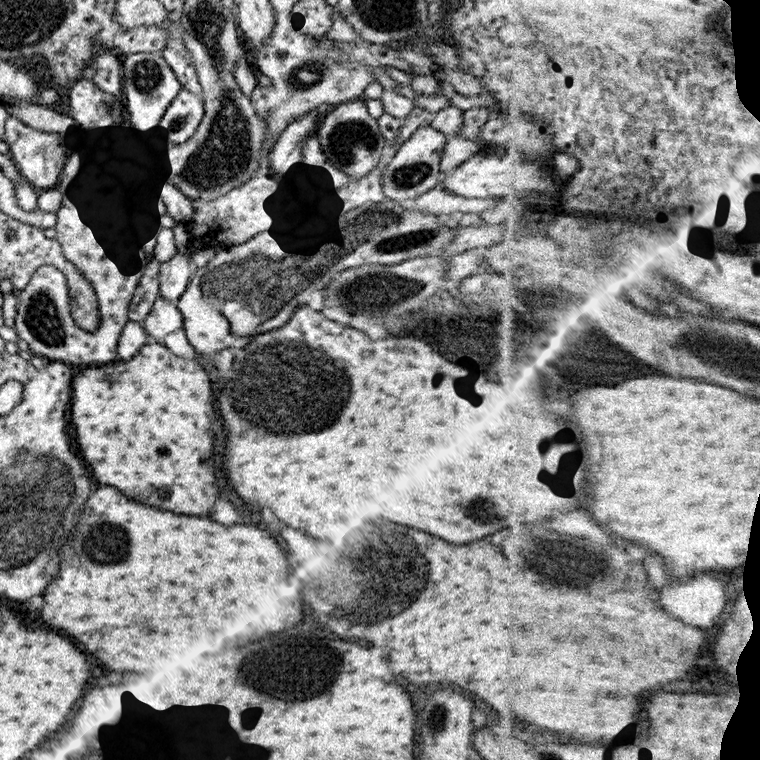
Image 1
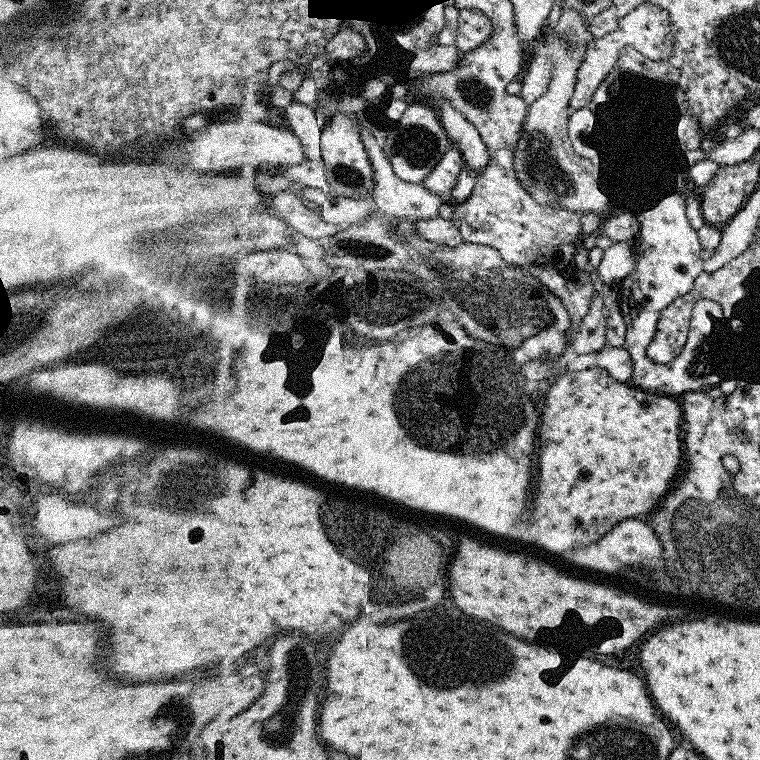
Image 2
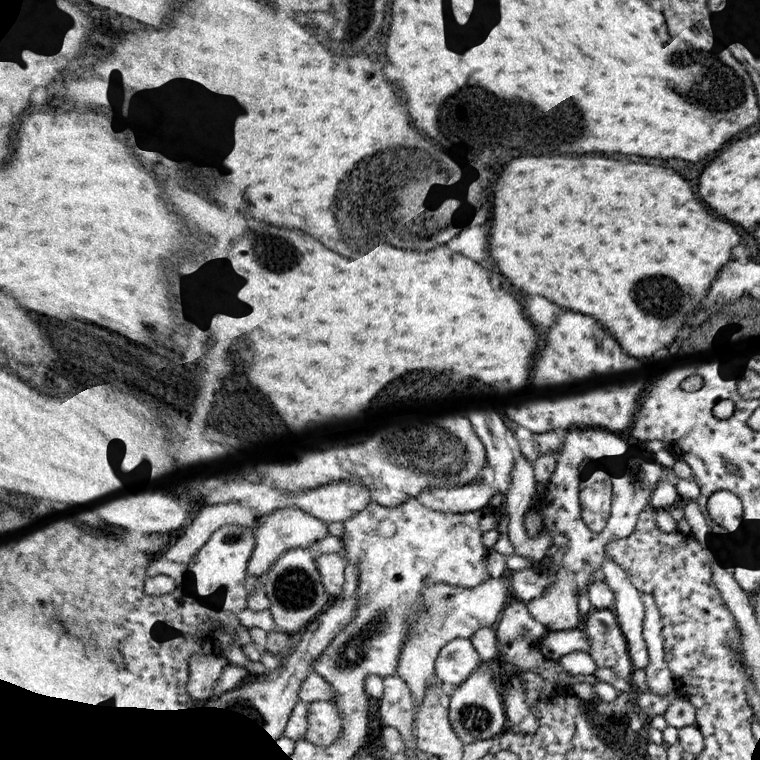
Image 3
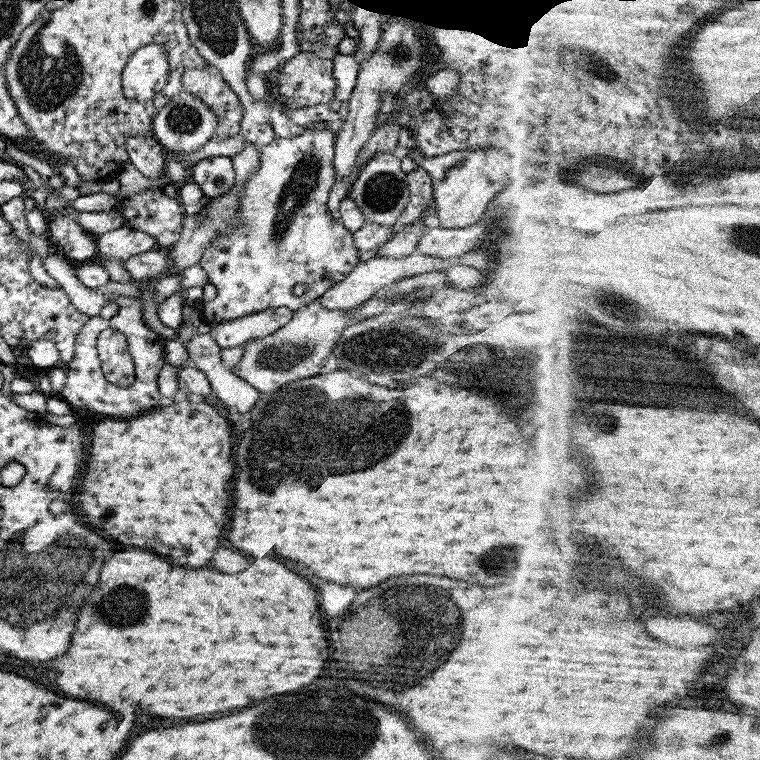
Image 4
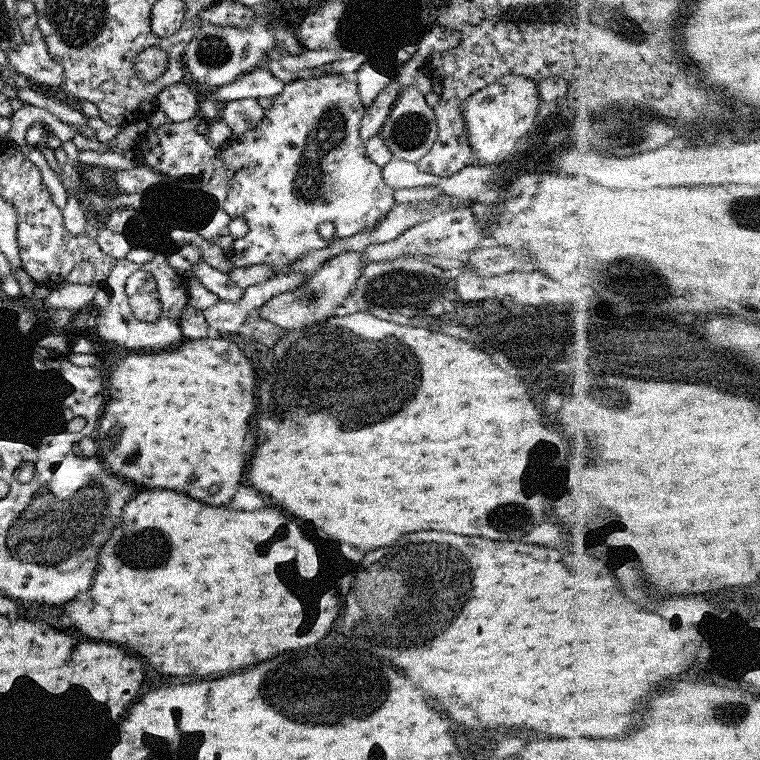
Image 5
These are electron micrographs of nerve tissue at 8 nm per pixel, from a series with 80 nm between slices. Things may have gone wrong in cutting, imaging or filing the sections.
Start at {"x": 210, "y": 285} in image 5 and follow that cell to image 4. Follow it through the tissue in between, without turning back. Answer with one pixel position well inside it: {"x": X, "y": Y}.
{"x": 207, "y": 354}

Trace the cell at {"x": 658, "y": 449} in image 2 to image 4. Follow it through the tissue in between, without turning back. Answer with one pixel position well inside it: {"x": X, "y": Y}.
{"x": 162, "y": 483}

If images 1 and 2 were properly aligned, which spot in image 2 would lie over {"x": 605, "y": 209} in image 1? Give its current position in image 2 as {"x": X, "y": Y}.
{"x": 153, "y": 167}

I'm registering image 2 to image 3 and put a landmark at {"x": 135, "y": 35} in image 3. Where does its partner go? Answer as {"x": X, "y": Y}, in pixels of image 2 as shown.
{"x": 91, "y": 605}

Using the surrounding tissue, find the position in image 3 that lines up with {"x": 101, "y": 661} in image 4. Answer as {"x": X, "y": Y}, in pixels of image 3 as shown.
{"x": 704, "y": 249}

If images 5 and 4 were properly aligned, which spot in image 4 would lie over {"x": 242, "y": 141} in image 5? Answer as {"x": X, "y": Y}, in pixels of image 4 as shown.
{"x": 212, "y": 201}

